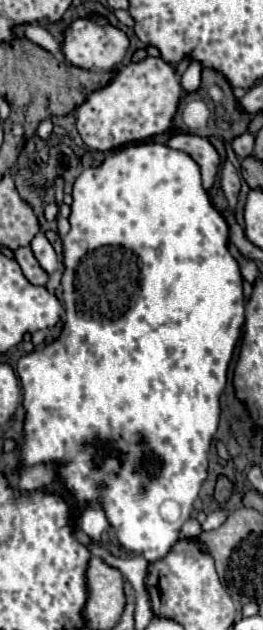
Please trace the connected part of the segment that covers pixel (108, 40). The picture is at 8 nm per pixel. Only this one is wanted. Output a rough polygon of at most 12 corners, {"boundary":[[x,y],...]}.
{"boundary":[[77,18],[63,58],[83,70],[123,62],[129,38],[107,18]]}

